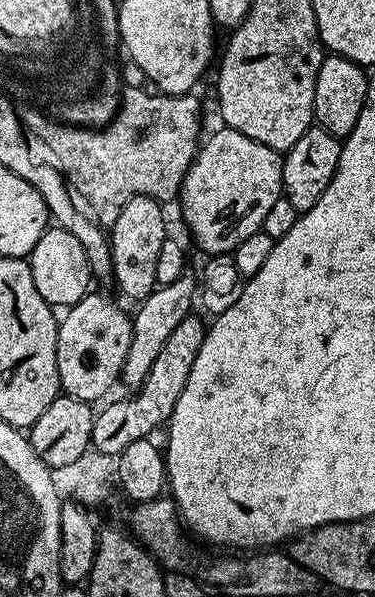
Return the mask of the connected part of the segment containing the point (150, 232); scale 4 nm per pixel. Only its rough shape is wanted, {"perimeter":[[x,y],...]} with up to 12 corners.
{"perimeter":[[136,197],[111,227],[112,280],[134,302],[158,288],[162,202]]}

